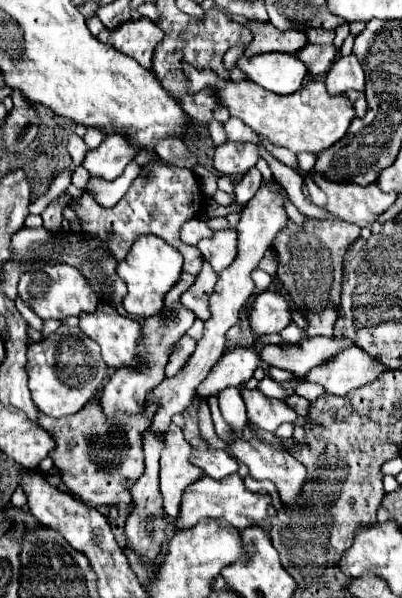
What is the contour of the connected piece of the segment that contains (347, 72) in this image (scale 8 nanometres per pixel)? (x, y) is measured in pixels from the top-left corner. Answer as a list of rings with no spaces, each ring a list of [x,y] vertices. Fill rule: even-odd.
[[[349,55],[349,57],[337,59],[333,63],[333,67],[329,69],[325,83],[327,83],[327,91],[331,95],[339,95],[349,89],[363,91],[365,75],[363,75],[363,69],[361,69],[361,63],[357,61],[357,57]]]

